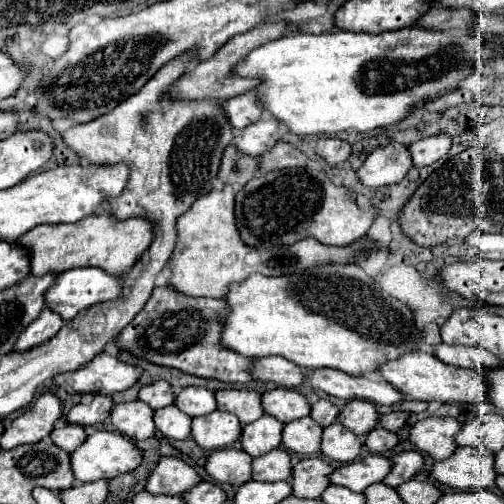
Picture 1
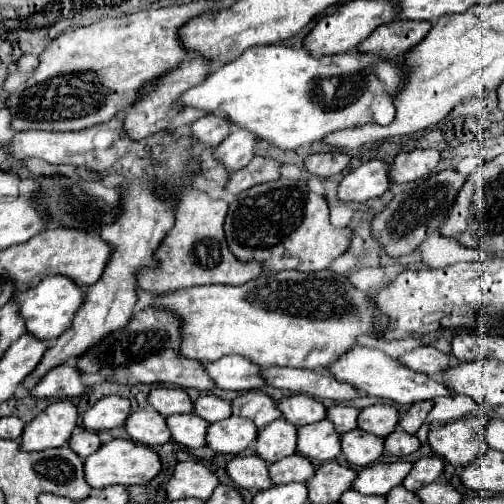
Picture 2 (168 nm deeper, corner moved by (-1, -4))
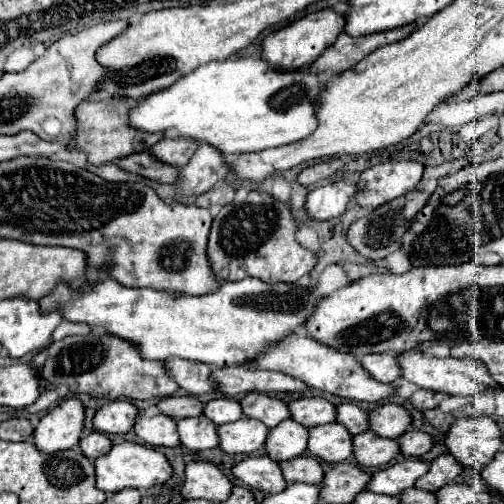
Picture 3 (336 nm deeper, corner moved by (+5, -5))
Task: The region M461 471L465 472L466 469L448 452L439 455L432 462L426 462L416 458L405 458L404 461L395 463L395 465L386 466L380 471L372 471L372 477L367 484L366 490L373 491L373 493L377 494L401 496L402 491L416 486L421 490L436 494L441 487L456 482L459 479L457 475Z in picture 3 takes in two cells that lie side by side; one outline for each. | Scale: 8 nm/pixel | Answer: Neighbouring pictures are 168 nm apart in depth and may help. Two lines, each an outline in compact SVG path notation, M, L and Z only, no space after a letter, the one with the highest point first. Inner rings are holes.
M446 452L430 462L429 472L416 481L416 487L436 494L441 487L456 482L461 471L466 471L464 466L451 453Z
M405 458L404 461L386 466L380 471L372 471L366 490L377 494L401 496L402 491L416 486L416 481L424 477L429 468L430 462Z

